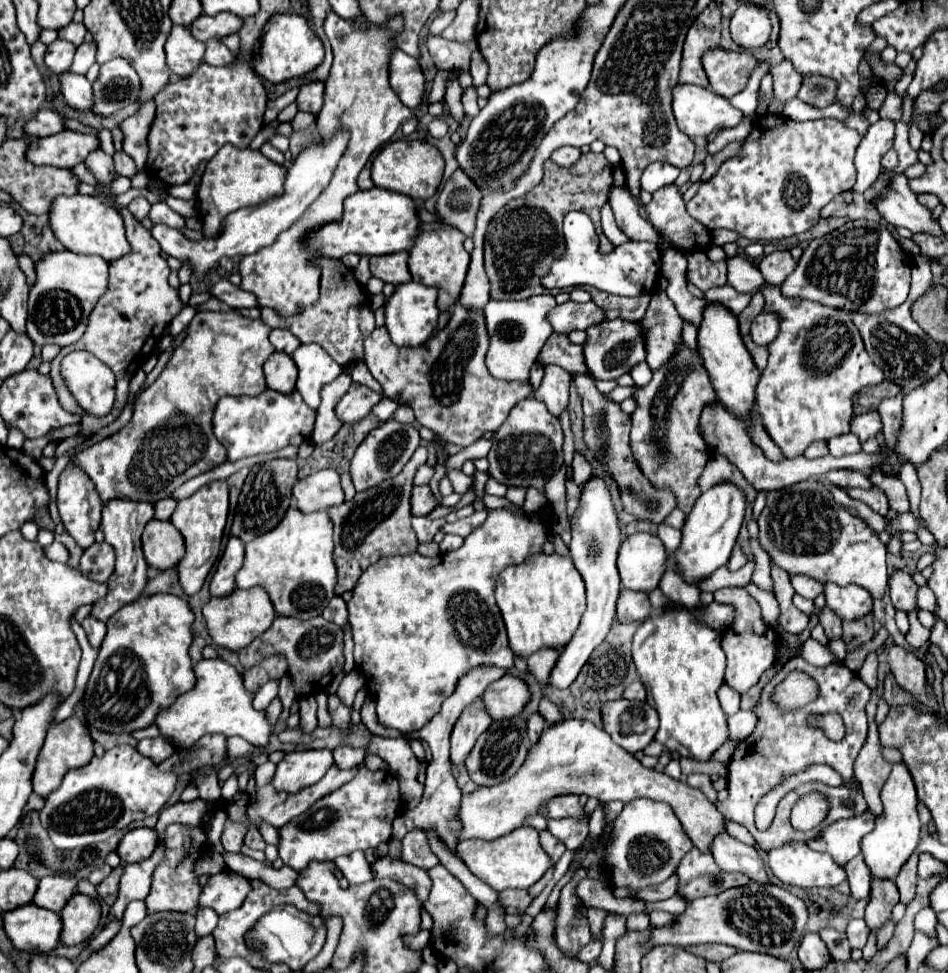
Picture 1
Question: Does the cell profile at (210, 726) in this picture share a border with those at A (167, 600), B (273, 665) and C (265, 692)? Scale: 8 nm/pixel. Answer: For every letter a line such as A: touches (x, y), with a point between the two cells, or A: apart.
A: touches (180, 695)
B: touches (245, 686)
C: touches (253, 706)

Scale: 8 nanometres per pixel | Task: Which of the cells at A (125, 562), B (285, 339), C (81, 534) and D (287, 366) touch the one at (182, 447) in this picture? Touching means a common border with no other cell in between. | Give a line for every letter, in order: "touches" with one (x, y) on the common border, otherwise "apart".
A: touches (129, 500)
B: touches (270, 340)
C: touches (90, 480)
D: touches (263, 369)

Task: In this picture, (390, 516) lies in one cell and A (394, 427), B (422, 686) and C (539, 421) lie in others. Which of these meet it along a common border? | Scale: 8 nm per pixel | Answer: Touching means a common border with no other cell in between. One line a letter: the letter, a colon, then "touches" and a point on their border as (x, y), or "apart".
A: touches (393, 476)
B: touches (379, 560)
C: apart

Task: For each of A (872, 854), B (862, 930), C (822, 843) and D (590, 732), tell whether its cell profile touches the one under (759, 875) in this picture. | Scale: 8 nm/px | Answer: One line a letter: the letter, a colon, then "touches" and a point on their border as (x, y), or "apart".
A: apart
B: apart
C: apart
D: touches (712, 840)

